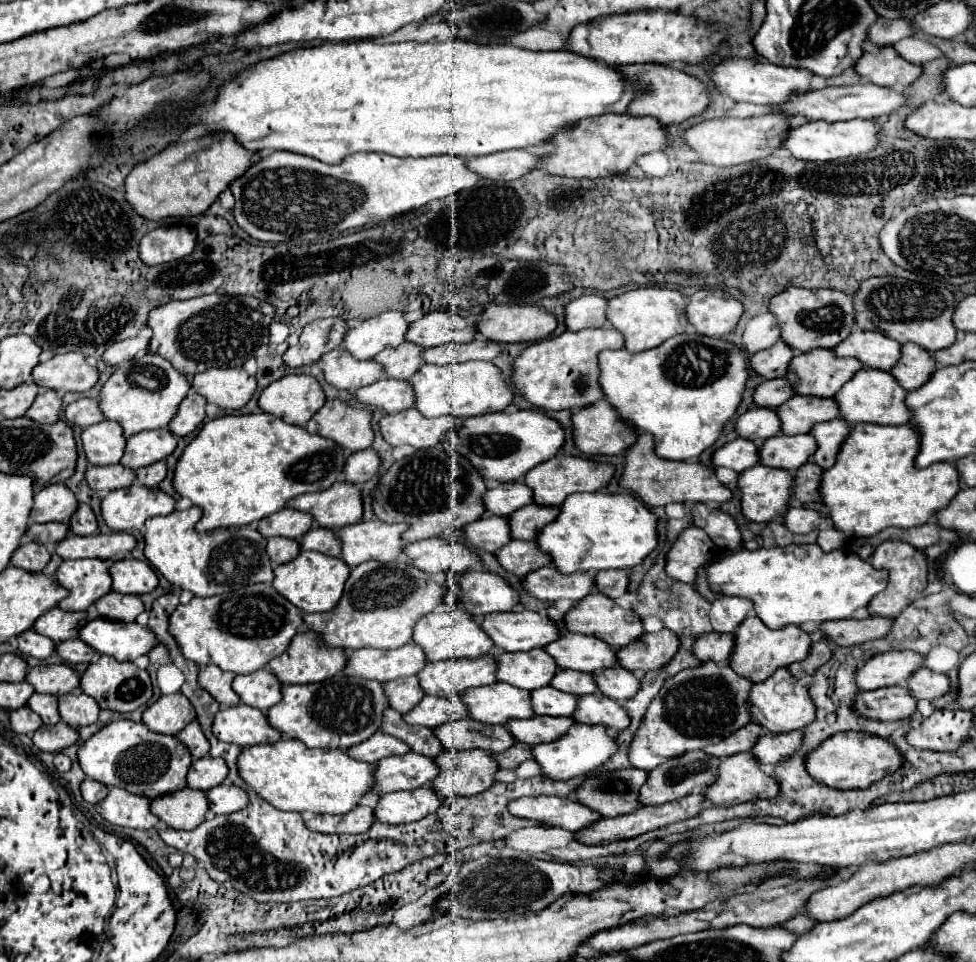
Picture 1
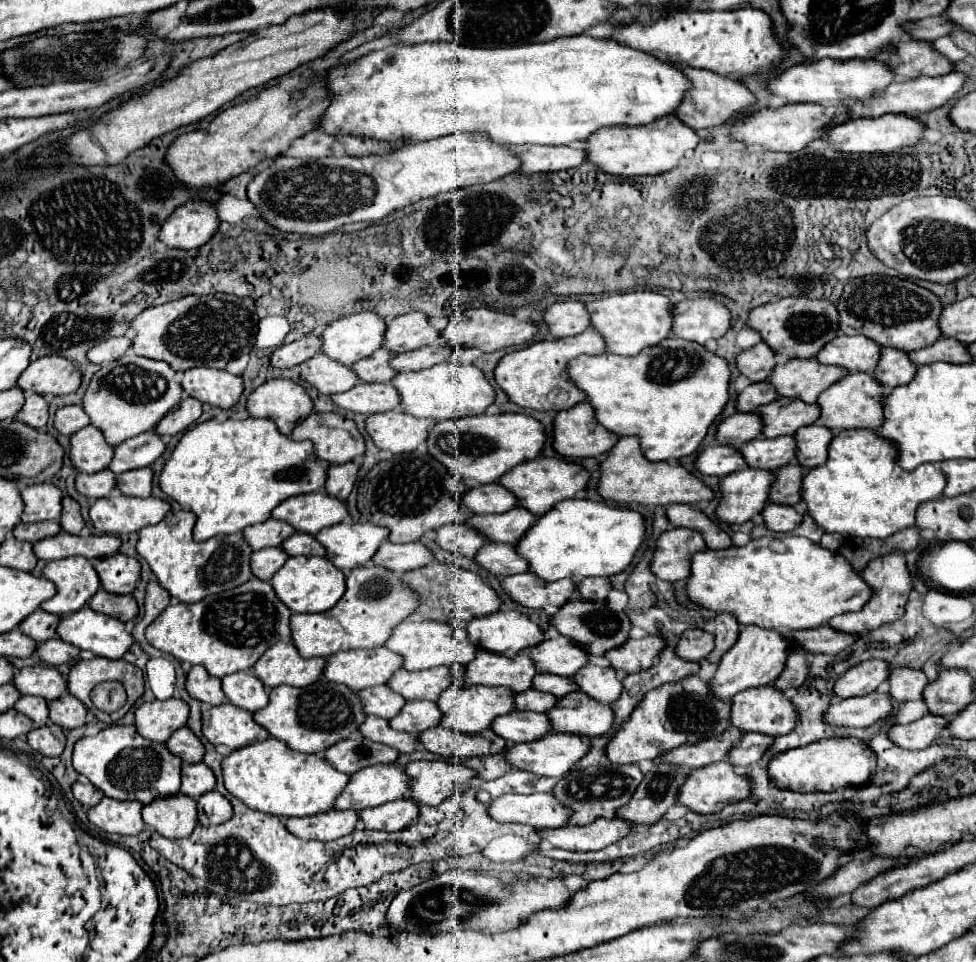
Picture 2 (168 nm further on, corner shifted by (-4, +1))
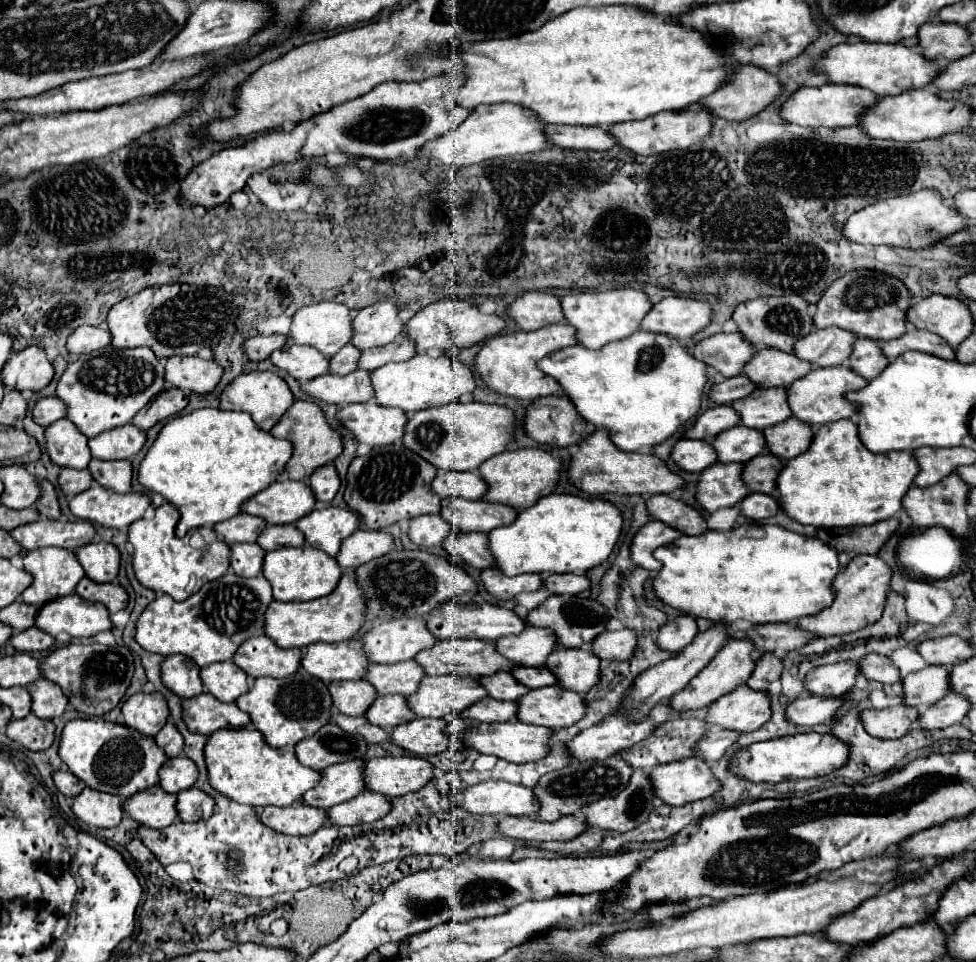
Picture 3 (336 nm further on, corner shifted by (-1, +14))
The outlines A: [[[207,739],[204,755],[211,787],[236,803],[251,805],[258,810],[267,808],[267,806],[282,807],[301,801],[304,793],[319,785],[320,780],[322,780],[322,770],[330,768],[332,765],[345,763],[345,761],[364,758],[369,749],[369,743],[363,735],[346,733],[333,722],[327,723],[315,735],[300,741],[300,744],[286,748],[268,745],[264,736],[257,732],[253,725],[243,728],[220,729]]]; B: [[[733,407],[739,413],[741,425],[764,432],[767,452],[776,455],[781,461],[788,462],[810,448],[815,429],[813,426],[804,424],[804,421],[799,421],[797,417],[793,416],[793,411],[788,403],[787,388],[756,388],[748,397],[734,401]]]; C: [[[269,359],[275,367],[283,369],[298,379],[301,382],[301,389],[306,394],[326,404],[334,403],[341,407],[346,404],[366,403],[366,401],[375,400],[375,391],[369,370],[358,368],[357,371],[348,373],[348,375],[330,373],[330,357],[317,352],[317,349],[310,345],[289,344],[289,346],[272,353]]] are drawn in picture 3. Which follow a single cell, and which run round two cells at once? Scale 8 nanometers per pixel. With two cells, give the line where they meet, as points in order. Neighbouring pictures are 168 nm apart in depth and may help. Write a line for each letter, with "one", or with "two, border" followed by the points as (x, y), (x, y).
A: two, border (295, 746), (295, 756), (299, 762), (320, 772)
B: two, border (792, 416), (776, 424), (769, 425), (764, 431)
C: two, border (329, 373), (316, 376), (312, 380), (304, 381), (301, 384)

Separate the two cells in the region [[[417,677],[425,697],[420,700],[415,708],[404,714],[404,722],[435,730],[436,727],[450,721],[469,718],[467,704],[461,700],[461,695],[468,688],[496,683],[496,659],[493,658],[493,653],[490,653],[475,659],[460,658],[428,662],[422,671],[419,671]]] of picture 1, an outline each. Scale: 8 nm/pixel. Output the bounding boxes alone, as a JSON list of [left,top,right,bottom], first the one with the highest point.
[[417,653,496,697],[404,694,469,730]]

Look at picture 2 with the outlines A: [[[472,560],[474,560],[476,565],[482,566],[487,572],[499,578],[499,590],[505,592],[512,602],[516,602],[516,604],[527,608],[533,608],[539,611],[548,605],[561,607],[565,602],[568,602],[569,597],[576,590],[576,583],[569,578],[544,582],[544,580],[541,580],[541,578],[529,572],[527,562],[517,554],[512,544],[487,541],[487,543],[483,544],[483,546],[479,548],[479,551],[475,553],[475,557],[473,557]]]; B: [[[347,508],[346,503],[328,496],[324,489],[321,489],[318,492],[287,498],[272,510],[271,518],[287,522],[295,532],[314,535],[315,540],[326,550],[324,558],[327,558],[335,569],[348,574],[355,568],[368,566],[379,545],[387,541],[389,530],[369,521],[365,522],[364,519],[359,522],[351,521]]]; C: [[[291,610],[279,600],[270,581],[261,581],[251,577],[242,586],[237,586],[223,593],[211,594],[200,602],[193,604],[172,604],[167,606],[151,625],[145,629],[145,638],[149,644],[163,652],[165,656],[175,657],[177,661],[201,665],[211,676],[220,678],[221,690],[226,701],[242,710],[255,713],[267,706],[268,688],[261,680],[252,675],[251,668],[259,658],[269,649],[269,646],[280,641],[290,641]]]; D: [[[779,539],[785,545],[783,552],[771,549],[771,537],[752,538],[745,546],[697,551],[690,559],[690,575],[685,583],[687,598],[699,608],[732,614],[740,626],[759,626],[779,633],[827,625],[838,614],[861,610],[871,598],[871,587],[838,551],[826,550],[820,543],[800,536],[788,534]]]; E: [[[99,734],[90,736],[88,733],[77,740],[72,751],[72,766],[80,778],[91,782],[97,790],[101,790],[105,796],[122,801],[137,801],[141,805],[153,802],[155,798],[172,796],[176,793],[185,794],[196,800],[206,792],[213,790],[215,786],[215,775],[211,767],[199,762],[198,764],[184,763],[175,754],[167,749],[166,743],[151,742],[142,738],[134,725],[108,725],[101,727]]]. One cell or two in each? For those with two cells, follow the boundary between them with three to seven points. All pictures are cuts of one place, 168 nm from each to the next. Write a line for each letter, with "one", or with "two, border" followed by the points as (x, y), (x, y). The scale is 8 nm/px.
A: two, border (528, 571), (513, 574), (499, 578)
B: two, border (349, 520), (345, 519), (322, 527), (313, 534)
C: two, border (250, 671), (235, 671), (227, 673), (220, 678)
D: one
E: two, border (183, 762), (180, 767), (179, 792)

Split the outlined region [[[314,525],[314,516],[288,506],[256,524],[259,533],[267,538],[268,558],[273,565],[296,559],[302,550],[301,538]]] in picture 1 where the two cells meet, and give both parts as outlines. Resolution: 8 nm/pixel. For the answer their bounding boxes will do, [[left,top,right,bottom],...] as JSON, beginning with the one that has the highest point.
[[256,506,314,540],[267,536,301,565]]

